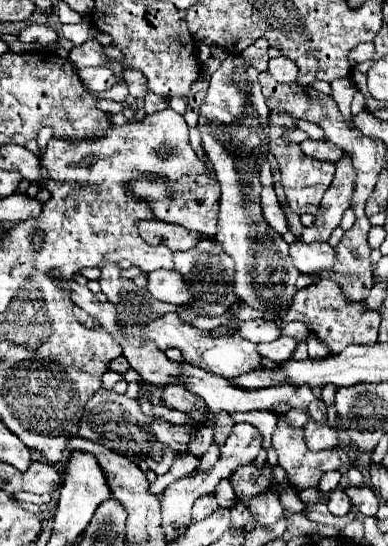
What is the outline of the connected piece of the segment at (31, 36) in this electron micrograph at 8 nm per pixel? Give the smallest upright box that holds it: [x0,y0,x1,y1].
[17,26,57,46]

